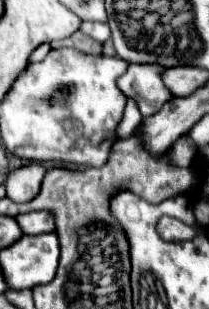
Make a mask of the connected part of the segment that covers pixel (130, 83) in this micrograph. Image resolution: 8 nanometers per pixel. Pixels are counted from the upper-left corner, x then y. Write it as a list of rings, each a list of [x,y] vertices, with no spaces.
[[[129,64],[129,70],[117,80],[125,96],[139,102],[141,114],[151,116],[173,98],[171,90],[163,84],[165,68],[159,64]]]

